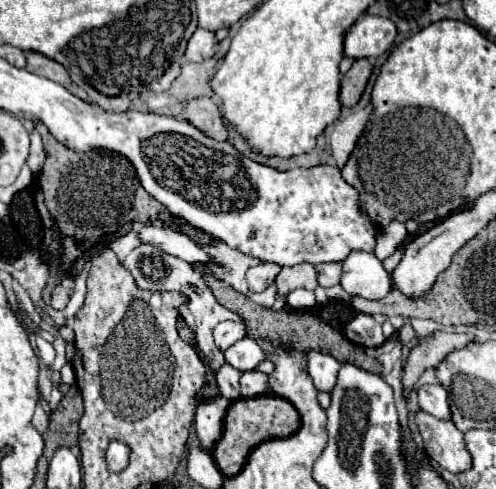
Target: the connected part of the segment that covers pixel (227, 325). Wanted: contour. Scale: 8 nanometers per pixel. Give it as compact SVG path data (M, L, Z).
M221 322L221 324L215 326L213 336L215 336L215 346L219 350L227 350L237 340L247 336L245 334L245 324L243 322Z

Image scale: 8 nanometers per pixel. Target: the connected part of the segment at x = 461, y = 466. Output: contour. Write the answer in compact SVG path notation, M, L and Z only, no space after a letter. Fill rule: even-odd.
M423 410L415 412L415 424L425 442L425 452L449 472L463 472L471 464L463 434L451 420L439 420Z

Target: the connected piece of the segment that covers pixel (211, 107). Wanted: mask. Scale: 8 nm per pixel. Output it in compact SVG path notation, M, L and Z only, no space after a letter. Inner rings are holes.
M211 98L191 100L183 116L191 124L195 124L199 130L203 130L207 136L211 136L215 140L229 140L227 124L219 112L219 106Z

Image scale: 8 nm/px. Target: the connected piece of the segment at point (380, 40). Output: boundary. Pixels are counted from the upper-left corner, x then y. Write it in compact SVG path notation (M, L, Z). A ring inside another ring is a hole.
M361 16L345 32L345 54L351 58L379 58L385 54L397 36L397 28L383 16Z

